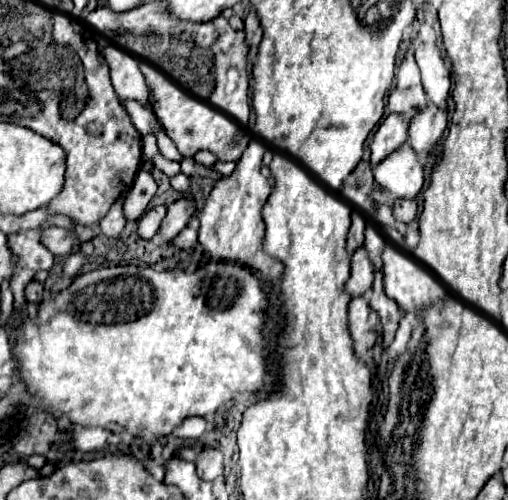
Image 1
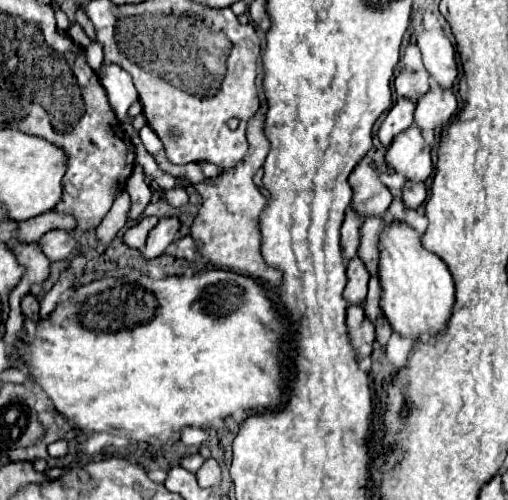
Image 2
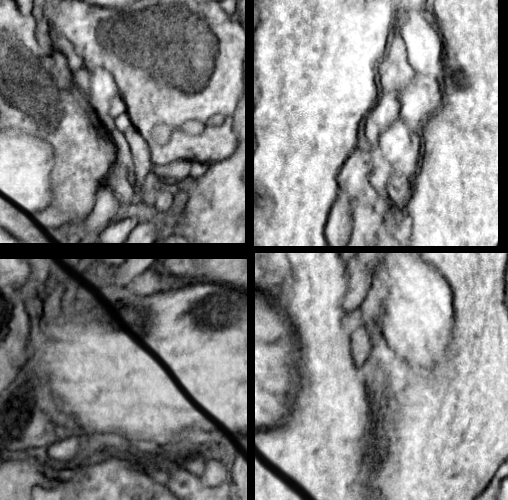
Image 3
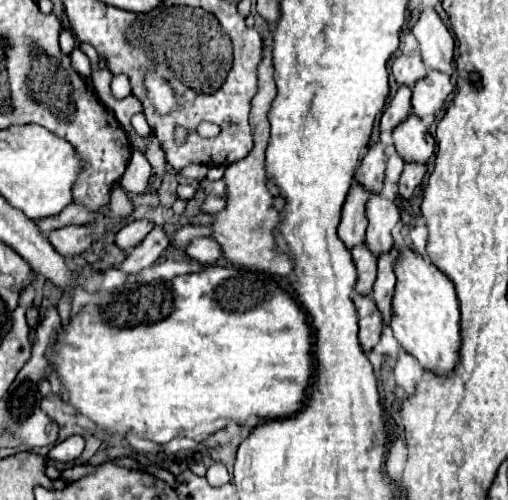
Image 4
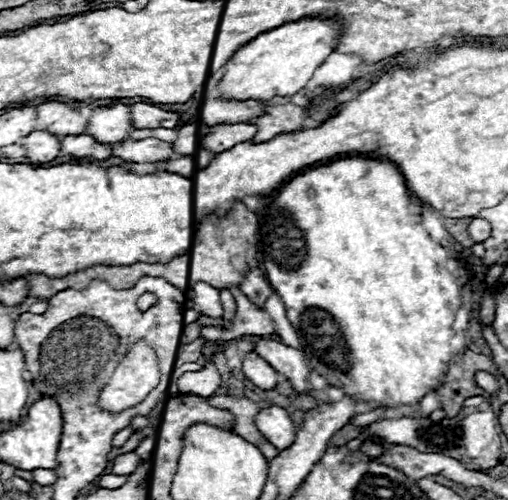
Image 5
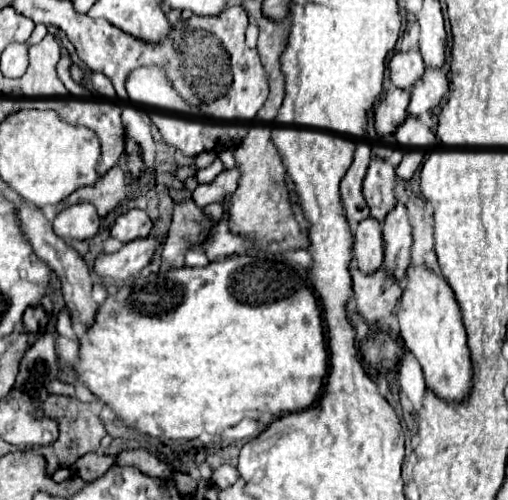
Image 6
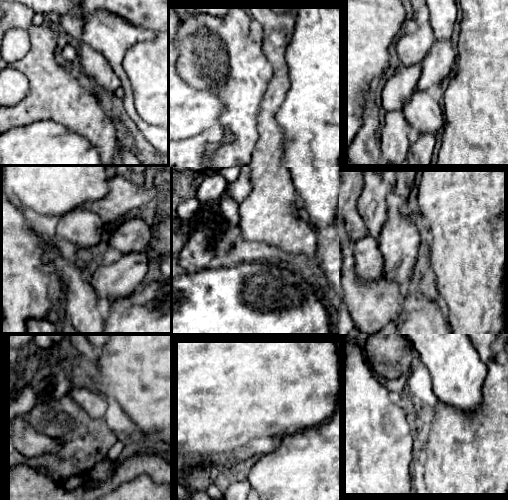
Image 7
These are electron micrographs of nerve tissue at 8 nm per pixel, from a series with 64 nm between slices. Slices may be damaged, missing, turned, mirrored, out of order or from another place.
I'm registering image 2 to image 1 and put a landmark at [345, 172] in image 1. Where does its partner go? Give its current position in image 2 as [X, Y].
[354, 158]

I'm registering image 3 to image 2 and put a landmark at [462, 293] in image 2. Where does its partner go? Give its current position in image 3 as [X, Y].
[458, 300]

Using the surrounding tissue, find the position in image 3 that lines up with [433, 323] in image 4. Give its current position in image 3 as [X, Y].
[428, 331]

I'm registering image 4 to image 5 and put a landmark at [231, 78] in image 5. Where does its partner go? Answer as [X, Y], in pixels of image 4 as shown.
[423, 278]

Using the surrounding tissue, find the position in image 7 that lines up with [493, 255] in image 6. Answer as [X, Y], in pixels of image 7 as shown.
[488, 274]

